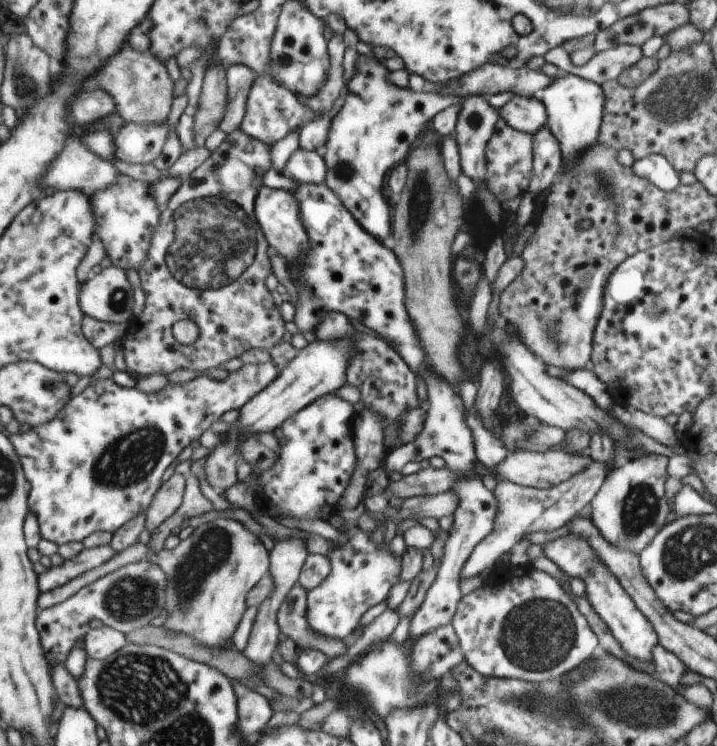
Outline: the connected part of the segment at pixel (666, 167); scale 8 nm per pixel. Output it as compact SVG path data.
M651 154L635 160L631 166L636 176L643 176L664 192L672 192L680 186L679 172L672 168L672 164L662 155Z

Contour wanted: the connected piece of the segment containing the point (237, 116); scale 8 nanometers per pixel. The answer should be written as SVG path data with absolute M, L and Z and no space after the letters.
M245 64L229 68L229 111L222 121L221 129L228 135L243 128L248 114L248 101L258 73Z

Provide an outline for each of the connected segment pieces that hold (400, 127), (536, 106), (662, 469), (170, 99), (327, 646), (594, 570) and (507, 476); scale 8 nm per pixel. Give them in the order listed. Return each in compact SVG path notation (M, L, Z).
M358 54L355 74L345 86L344 106L330 122L328 138L326 138L326 144L321 153L326 158L328 168L327 179L324 180L324 183L332 189L332 192L339 195L339 199L346 205L348 212L352 212L352 216L356 216L355 219L360 220L360 224L364 224L368 233L384 240L386 236L390 236L393 217L390 216L390 212L392 212L390 204L382 192L386 174L394 170L400 162L405 162L404 156L408 154L412 142L420 140L418 134L422 132L424 124L428 120L432 120L432 116L436 116L438 112L446 110L454 104L462 105L464 99L450 96L450 94L416 92L410 87L400 88L399 85L392 84L386 68L382 64L378 64L376 60L378 58L374 56Z
M514 95L497 111L506 124L522 132L534 135L547 126L547 109L536 98Z
M644 455L631 459L627 464L609 471L602 490L589 504L589 518L593 526L603 533L618 548L631 549L639 556L652 539L659 534L666 522L670 508L666 506L666 480L668 480L668 459L662 455Z
M128 41L124 50L114 56L108 66L96 76L99 86L116 98L118 113L127 121L146 126L162 126L166 123L176 100L176 81L168 66L155 52L136 50Z
M300 584L286 593L277 612L277 622L281 632L296 642L300 648L311 648L323 652L327 658L333 659L344 656L348 647L338 638L328 638L318 634L308 626L306 618L307 590Z
M572 532L569 533L565 537L544 543L544 555L558 564L565 574L584 582L586 597L592 604L593 610L612 631L614 638L622 646L622 650L638 662L650 662L653 660L652 650L659 644L659 635L651 620L640 612L634 598L619 583L615 574L610 572L607 565L600 560L599 554L592 548L589 541L584 540L584 536L574 536Z
M519 449L505 457L494 470L486 470L496 480L510 480L510 482L526 487L547 489L572 478L572 476L576 476L578 472L582 472L584 468L588 468L592 464L592 461L588 455L567 453L562 450L536 452Z

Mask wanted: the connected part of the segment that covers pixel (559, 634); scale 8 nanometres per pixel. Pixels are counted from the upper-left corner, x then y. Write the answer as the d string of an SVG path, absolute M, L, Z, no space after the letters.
M495 566L483 586L469 595L462 595L452 624L458 633L463 658L487 677L520 679L533 683L554 682L567 676L586 662L596 646L598 638L592 632L586 617L578 610L570 594L550 574L533 566Z

